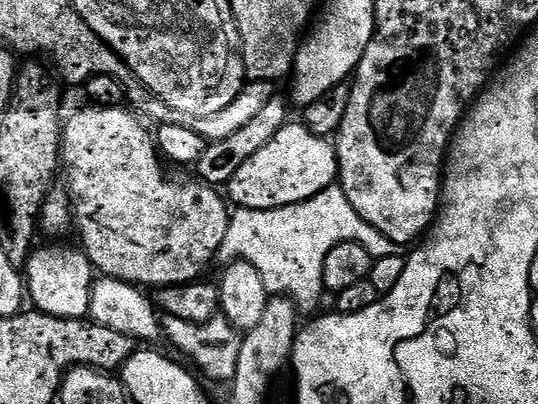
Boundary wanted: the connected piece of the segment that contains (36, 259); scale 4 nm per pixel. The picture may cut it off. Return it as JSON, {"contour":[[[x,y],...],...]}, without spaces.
{"contour":[[[68,246],[33,249],[26,263],[26,294],[39,313],[55,318],[83,318],[88,314],[88,305],[92,299],[94,267],[83,249],[75,249],[71,250]]]}

